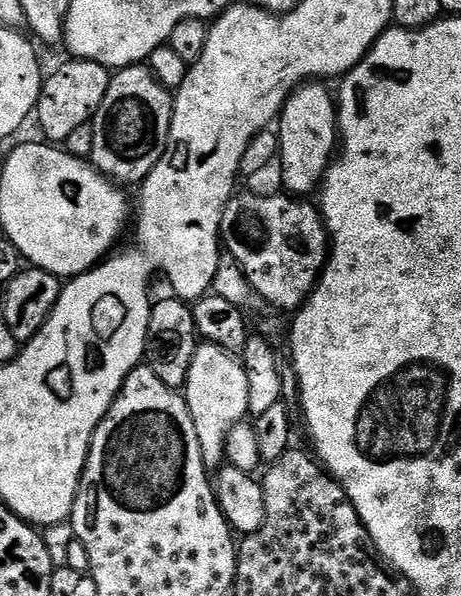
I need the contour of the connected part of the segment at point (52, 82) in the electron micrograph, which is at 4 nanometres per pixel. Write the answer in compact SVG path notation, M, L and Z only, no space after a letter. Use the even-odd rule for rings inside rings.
M76 58L66 59L66 64L61 64L53 73L44 77L41 86L41 97L37 103L37 111L35 113L35 124L41 127L41 132L46 141L63 142L71 135L76 128L90 123L93 116L99 110L99 102L103 102L103 94L107 94L107 86L109 85L110 69L103 67L102 64L96 64L90 60L78 60Z

